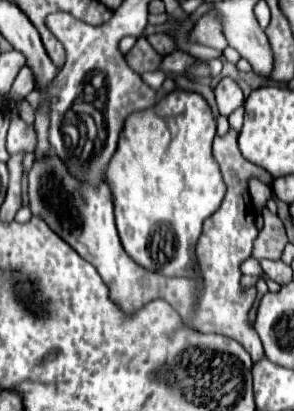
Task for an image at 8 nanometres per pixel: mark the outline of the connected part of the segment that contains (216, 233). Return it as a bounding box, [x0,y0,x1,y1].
[27,128,273,362]

